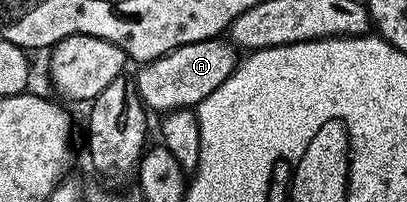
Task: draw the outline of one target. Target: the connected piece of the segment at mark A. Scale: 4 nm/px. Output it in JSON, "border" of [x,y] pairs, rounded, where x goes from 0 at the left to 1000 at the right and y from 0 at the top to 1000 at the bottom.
{"border":[[[536,183],[459,213],[391,292],[359,302],[332,366],[342,475],[364,540],[403,564],[437,535],[474,535],[514,475],[585,337],[577,228]]]}

